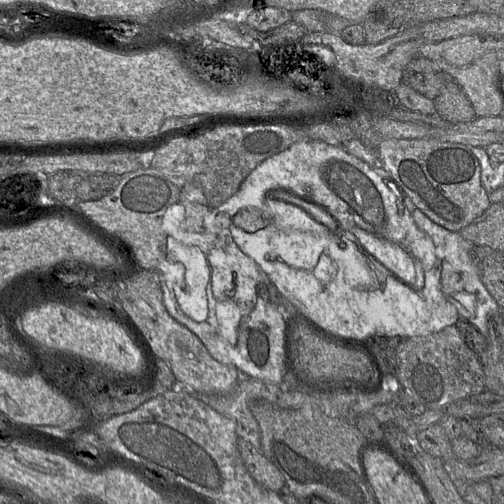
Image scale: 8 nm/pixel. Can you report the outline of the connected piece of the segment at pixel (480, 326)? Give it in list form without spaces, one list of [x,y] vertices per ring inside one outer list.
[[[419,209],[412,212],[417,227],[426,233],[433,241],[436,255],[441,260],[441,289],[447,300],[457,309],[460,318],[469,321],[484,337],[488,335],[488,321],[499,315],[499,306],[482,283],[478,268],[472,258],[474,245],[460,235],[449,231],[432,222]]]

